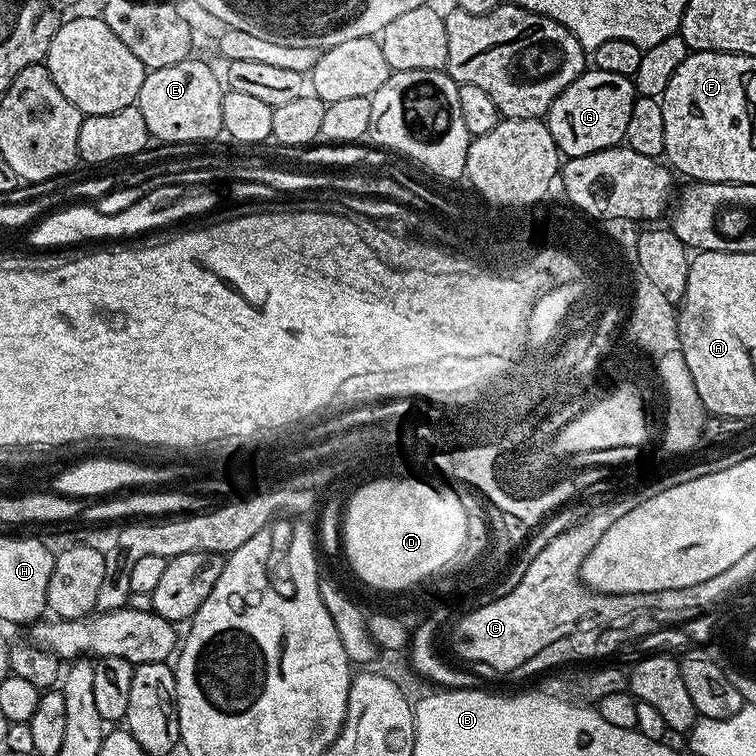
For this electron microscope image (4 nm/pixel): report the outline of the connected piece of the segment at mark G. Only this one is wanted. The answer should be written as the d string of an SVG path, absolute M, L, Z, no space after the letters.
M589 67L550 106L546 123L554 142L565 157L594 154L598 150L615 148L624 140L630 122L630 110L637 98L631 75Z

